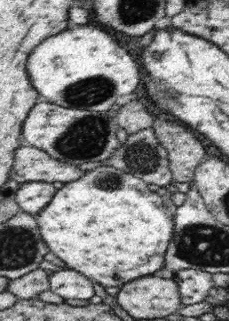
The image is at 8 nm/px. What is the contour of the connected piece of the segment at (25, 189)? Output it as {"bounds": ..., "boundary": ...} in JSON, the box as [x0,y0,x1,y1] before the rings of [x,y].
{"bounds":[16,182,57,217],"boundary":[[[45,182],[22,183],[16,193],[16,202],[21,212],[37,217],[40,211],[52,200],[57,189]]]}

